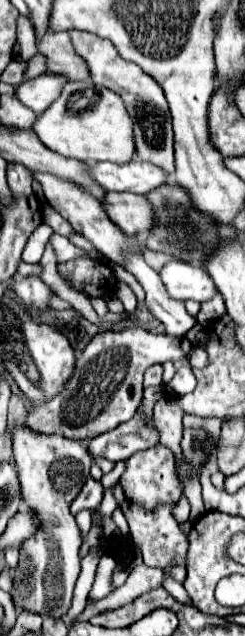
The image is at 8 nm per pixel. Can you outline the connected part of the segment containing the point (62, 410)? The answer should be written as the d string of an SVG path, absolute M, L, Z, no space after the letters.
M141 326L99 332L77 358L73 376L57 398L43 404L31 404L27 408L25 426L37 434L57 434L71 440L91 440L113 430L121 422L133 418L141 406L143 372L149 366L163 364L167 360L187 360L191 350L193 346L185 336L173 338L167 334L151 334Z

